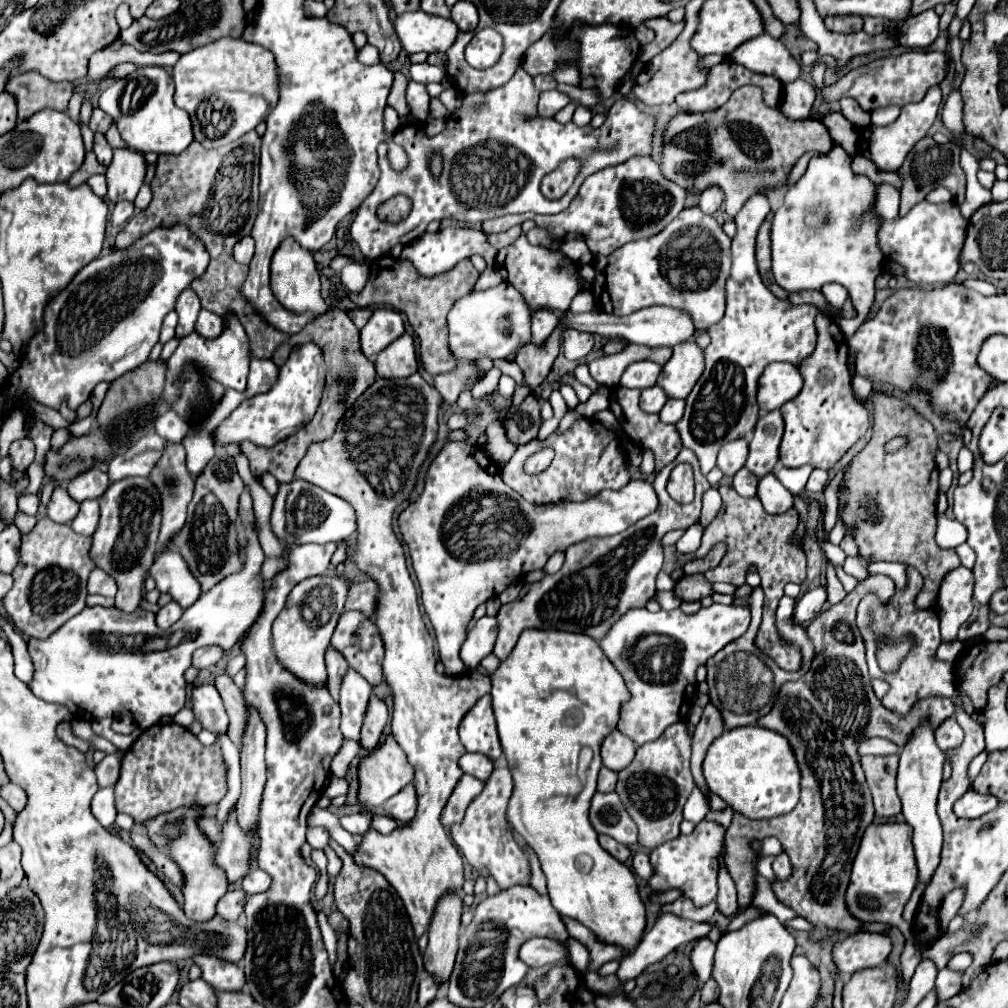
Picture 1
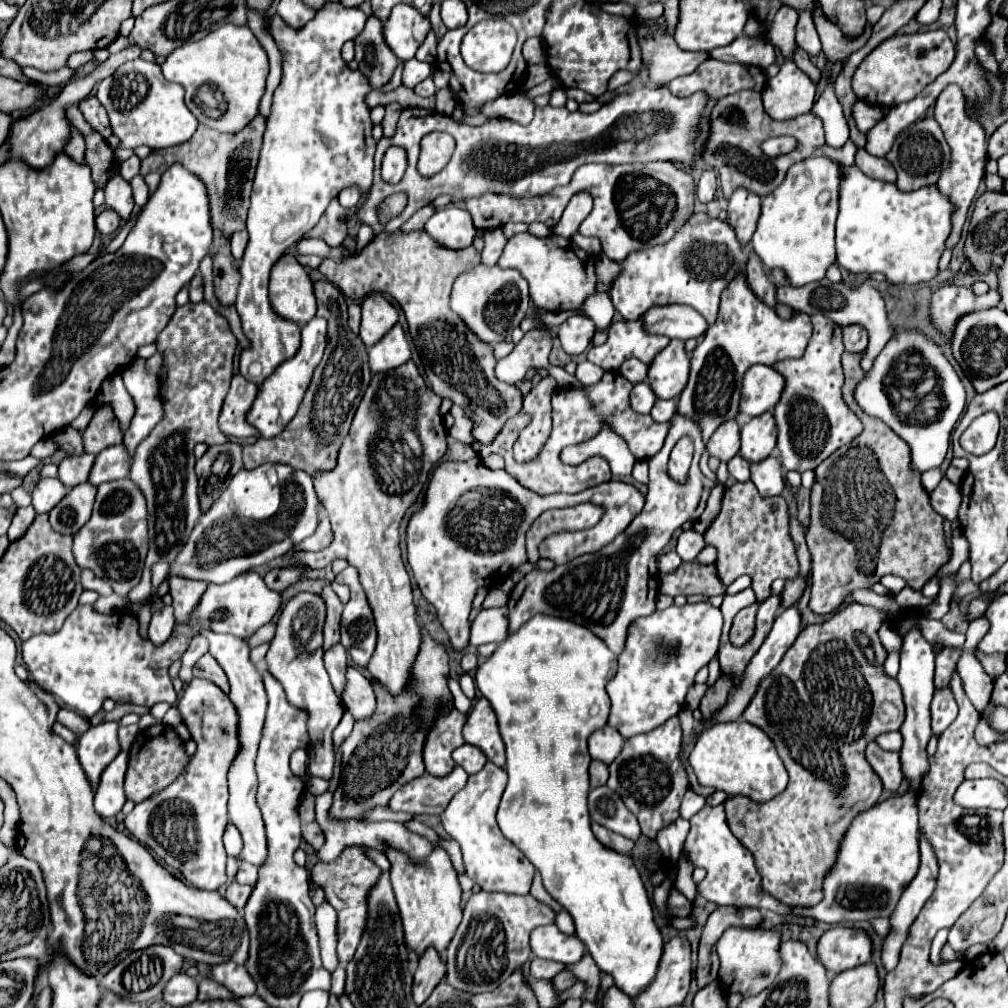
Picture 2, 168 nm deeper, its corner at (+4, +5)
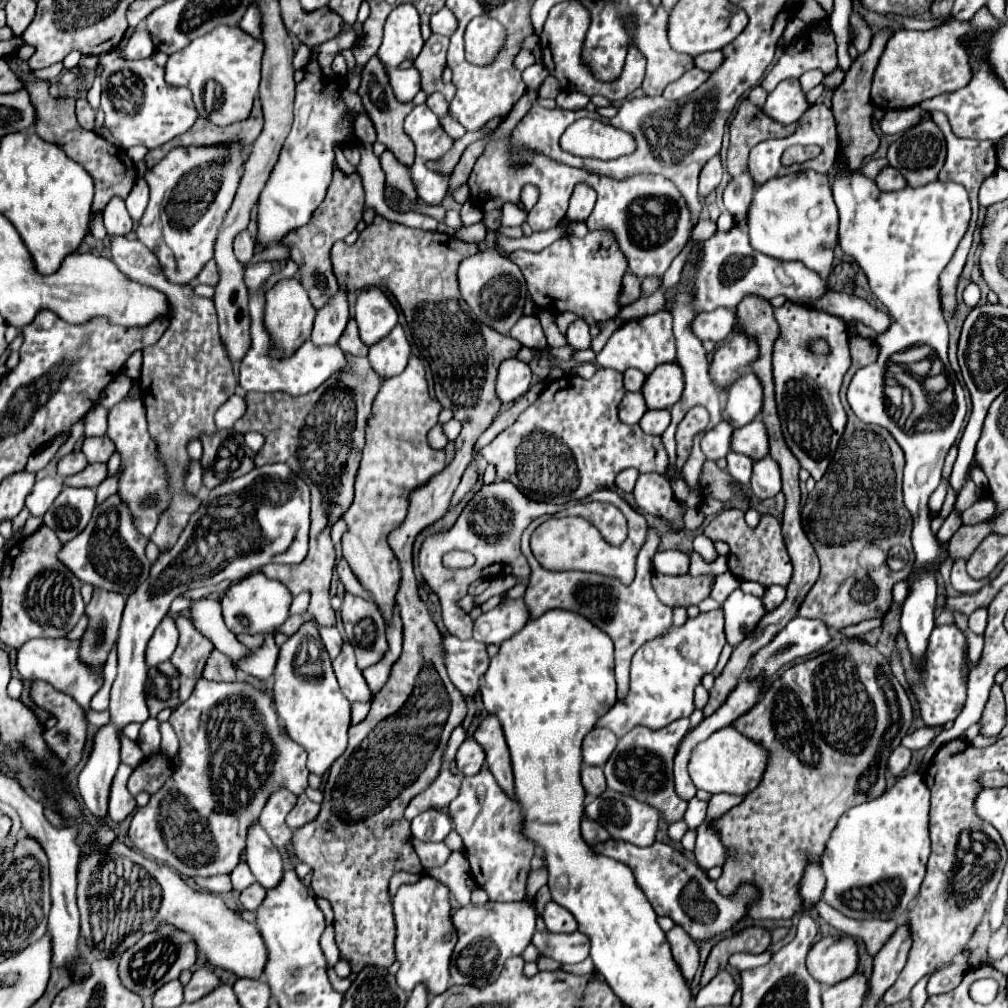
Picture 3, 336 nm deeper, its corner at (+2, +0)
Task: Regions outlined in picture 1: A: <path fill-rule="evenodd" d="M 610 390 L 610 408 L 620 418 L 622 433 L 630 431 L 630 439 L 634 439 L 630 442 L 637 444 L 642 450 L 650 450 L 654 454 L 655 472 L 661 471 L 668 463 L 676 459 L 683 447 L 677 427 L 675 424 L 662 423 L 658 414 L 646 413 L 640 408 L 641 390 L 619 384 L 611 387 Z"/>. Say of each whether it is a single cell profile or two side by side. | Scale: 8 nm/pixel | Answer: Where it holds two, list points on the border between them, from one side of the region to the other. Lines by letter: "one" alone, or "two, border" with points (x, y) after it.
A: one

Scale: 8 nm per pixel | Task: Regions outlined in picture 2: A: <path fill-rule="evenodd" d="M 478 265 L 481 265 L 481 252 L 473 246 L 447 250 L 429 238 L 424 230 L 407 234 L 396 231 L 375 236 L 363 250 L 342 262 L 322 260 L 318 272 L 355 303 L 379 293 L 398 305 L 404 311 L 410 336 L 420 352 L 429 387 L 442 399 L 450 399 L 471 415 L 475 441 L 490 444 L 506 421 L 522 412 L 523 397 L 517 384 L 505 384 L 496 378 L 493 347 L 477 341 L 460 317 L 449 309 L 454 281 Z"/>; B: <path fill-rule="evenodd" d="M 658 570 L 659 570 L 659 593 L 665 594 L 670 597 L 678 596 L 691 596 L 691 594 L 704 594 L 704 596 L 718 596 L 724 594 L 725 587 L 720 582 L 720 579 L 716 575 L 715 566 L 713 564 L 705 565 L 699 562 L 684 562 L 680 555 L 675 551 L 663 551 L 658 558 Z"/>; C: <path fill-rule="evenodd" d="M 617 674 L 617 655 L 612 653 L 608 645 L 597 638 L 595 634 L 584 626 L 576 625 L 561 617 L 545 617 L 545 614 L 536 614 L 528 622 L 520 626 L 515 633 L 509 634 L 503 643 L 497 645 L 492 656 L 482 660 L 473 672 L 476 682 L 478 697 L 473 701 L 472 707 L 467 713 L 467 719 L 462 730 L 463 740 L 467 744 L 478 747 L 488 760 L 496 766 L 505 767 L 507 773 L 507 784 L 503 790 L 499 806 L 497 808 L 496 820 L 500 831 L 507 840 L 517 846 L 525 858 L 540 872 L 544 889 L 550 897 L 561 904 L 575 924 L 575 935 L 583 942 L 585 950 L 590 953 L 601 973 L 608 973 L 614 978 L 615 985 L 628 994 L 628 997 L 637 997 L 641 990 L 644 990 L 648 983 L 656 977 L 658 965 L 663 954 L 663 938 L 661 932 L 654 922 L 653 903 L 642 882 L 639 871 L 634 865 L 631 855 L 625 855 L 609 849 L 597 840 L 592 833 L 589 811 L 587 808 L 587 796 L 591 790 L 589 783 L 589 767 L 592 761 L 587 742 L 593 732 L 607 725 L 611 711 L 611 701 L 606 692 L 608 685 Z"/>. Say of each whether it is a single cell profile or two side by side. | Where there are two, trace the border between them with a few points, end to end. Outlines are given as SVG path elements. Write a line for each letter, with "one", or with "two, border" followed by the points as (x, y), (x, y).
A: one
B: two, border (682, 561), (673, 571), (659, 575)
C: two, border (478, 694), (491, 705), (495, 713), (498, 733), (504, 745), (505, 766)

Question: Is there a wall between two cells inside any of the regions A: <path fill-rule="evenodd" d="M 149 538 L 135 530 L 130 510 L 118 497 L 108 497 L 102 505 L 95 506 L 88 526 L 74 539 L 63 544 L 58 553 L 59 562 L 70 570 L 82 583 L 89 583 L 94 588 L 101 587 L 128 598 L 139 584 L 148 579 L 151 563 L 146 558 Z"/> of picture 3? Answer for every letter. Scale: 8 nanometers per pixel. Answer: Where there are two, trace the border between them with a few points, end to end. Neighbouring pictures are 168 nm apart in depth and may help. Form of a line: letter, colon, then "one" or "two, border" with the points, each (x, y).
A: one

